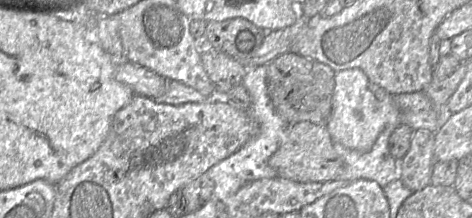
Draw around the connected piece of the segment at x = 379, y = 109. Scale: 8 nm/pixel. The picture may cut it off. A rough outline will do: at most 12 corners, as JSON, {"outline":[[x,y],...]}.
{"outline":[[359,68],[336,72],[334,142],[368,152],[400,120],[436,132],[444,108],[401,113]]}

